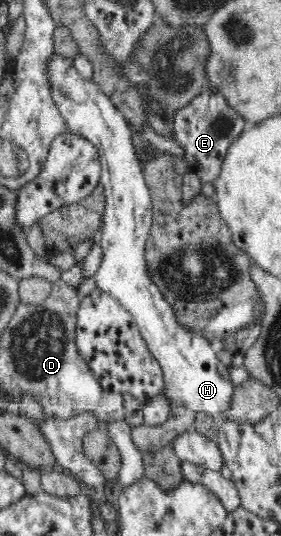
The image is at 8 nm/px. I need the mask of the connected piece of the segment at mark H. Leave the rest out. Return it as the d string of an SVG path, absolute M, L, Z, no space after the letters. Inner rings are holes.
M54 54L47 63L49 69L49 83L53 100L58 106L62 117L65 119L68 132L80 134L89 142L96 145L101 165L100 183L104 187L106 205L103 214L102 237L100 240L103 258L93 279L98 283L102 291L114 295L114 297L132 314L132 318L142 334L152 356L159 362L163 369L164 388L162 394L173 407L184 407L186 411L193 414L205 412L210 415L220 415L231 407L235 387L231 383L231 375L226 365L218 360L216 353L212 350L210 342L200 333L192 329L186 329L180 321L176 320L176 313L163 293L156 288L156 284L148 276L148 268L144 257L144 247L148 233L151 233L153 221L153 207L151 193L145 184L143 169L140 166L134 141L132 140L132 129L130 123L123 117L118 107L92 80L82 77L70 58L64 58Z

